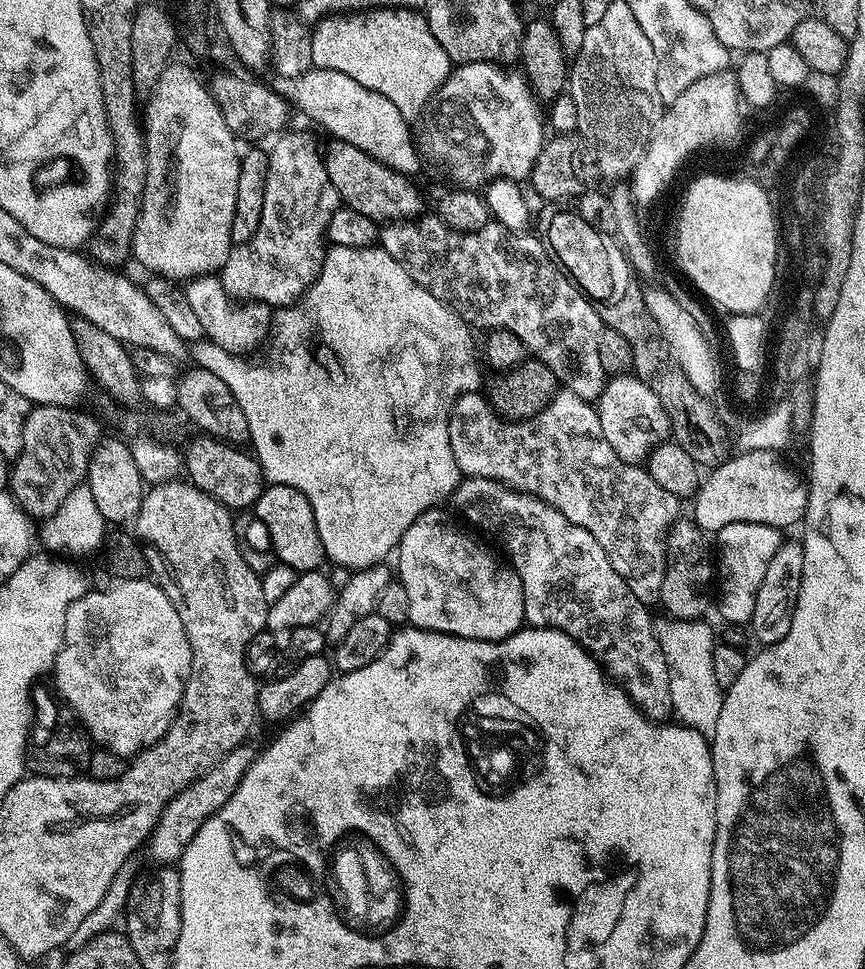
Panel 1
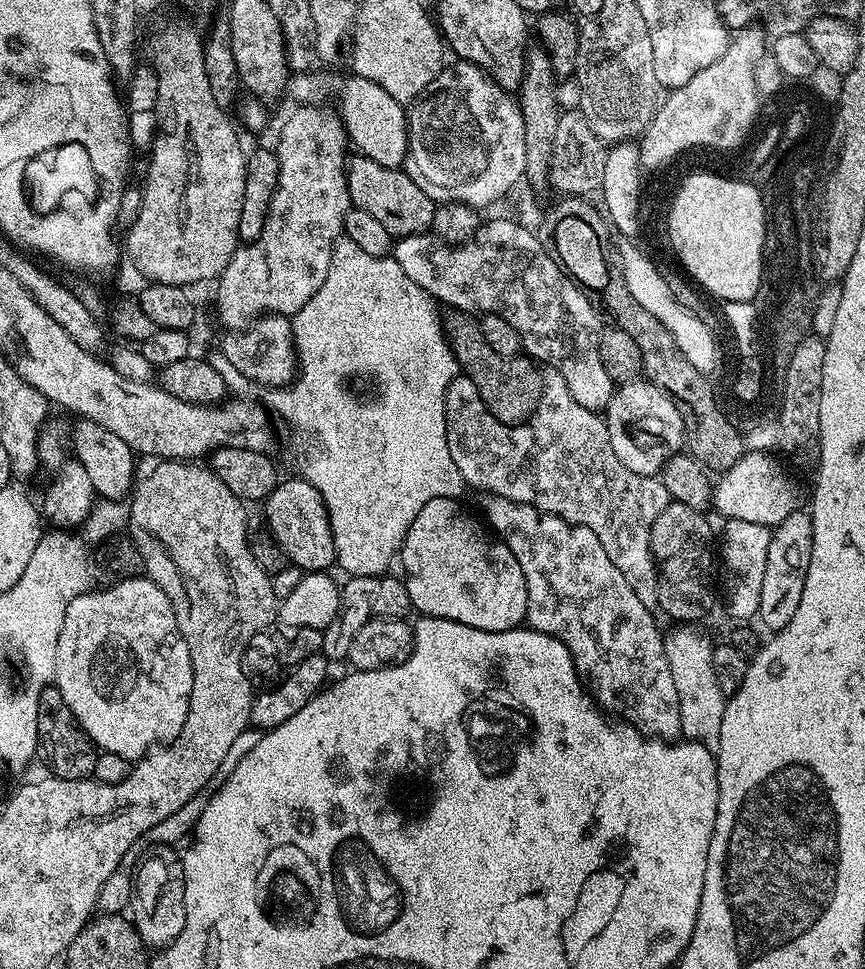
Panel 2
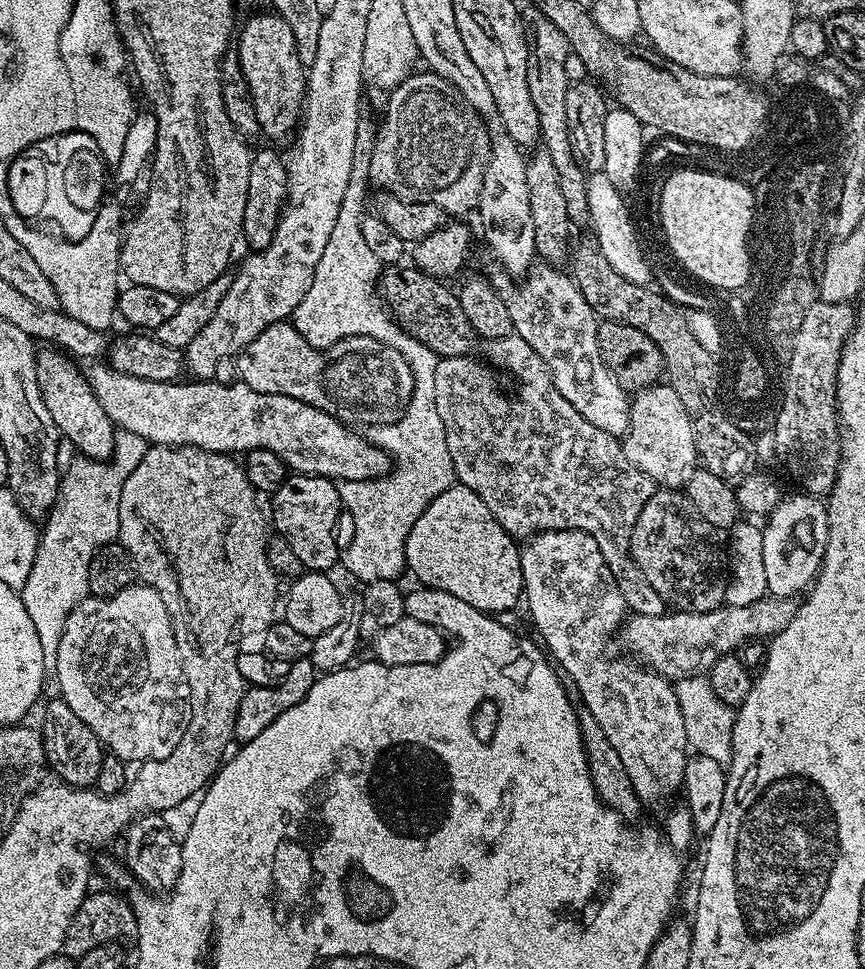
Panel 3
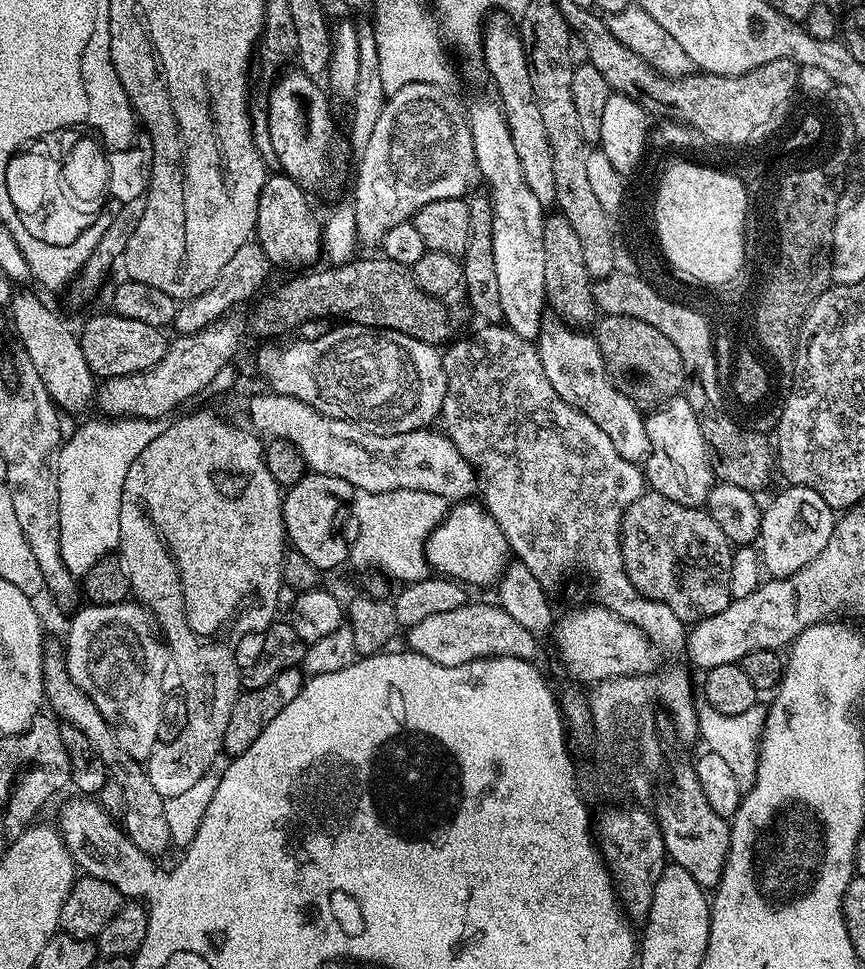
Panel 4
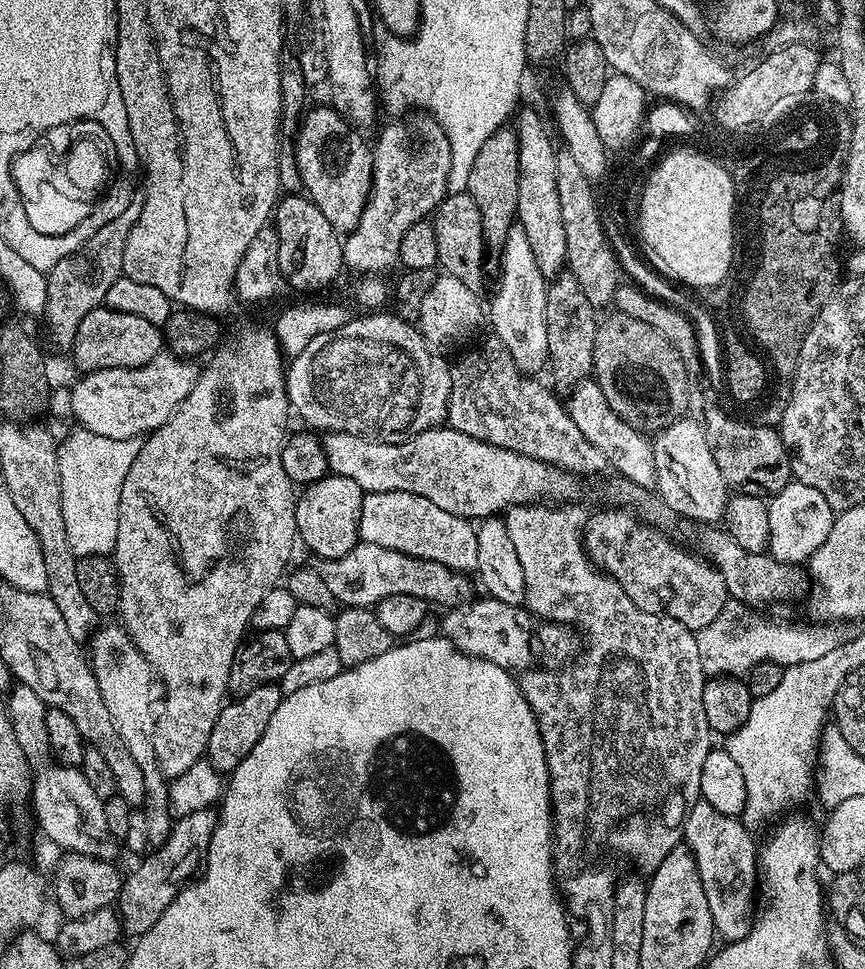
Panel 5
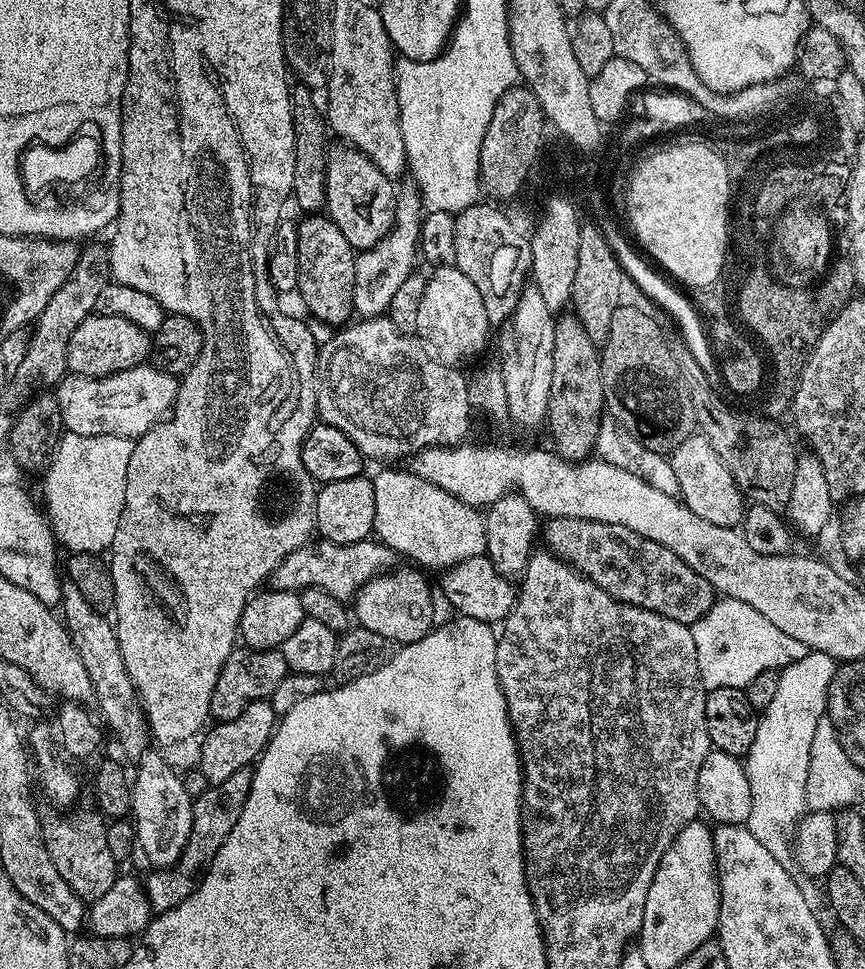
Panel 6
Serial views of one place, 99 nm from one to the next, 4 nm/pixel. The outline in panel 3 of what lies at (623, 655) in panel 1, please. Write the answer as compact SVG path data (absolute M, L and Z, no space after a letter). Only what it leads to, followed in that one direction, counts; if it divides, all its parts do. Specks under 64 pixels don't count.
M567 528L557 532L538 532L525 539L520 550L522 574L524 575L523 599L528 600L528 612L537 632L544 638L543 645L547 653L555 660L559 671L576 687L575 695L580 695L579 703L585 711L602 726L602 734L618 750L622 766L634 786L636 796L645 805L660 800L679 789L684 782L684 771L690 759L690 749L686 738L686 722L682 719L682 709L678 706L678 694L673 681L660 676L651 668L632 658L612 660L608 652L608 643L614 640L614 633L623 625L630 609L624 600L620 584L610 574L598 542L589 532L577 528Z

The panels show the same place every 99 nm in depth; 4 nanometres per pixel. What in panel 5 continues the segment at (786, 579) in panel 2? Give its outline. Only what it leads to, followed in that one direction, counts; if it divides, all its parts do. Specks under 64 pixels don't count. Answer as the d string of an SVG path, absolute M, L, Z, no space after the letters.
M790 483L782 491L775 493L768 500L770 514L770 542L768 552L771 559L780 560L784 564L803 565L826 542L826 534L830 534L834 513L830 502L814 490L814 486Z

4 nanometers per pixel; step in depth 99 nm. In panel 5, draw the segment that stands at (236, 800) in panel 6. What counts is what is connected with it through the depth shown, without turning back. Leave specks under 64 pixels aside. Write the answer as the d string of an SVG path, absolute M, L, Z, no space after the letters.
M211 807L177 817L171 834L161 845L152 850L129 875L123 877L119 898L116 903L121 931L131 938L144 936L154 923L158 922L166 907L170 906L184 885L189 883L207 859L210 839L216 829L218 814Z

